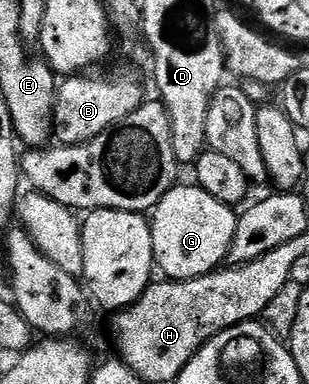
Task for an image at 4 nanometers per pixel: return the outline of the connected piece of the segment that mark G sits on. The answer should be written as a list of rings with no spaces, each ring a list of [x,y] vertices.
[[[175,186],[152,210],[150,229],[154,262],[166,280],[191,280],[221,269],[227,263],[238,226],[239,213],[231,205],[212,198],[200,186]]]

